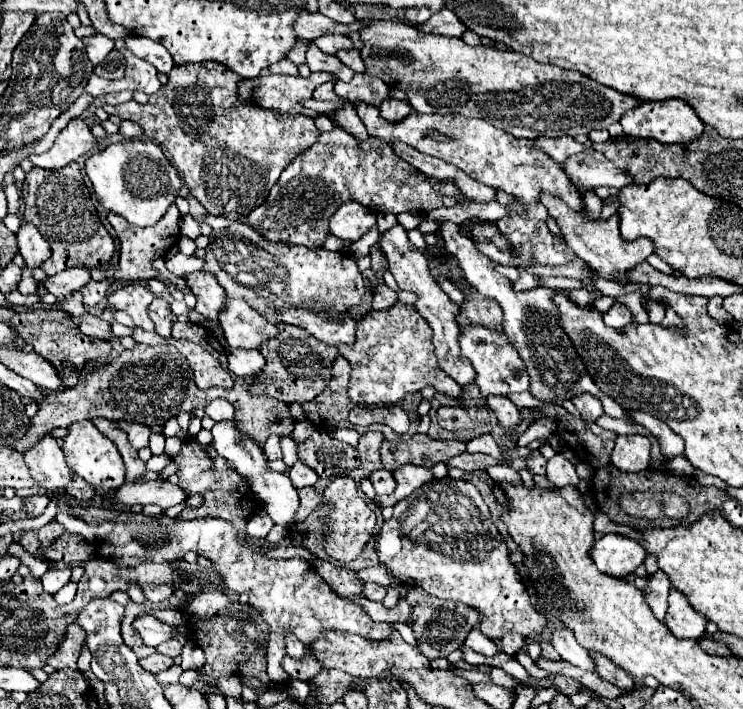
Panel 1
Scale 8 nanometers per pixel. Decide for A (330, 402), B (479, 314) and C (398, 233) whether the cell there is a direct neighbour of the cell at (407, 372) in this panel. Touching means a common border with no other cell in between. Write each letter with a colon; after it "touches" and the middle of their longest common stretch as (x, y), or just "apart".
A: touches (349, 379)
B: apart
C: touches (434, 347)

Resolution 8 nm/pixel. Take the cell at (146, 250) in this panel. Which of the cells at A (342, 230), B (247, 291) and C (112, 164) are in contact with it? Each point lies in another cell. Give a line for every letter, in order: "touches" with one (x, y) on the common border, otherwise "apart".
A: apart
B: apart
C: touches (136, 224)

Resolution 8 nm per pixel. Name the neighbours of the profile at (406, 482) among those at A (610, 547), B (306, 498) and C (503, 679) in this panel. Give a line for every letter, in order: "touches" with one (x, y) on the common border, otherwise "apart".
A: apart
B: apart
C: apart

